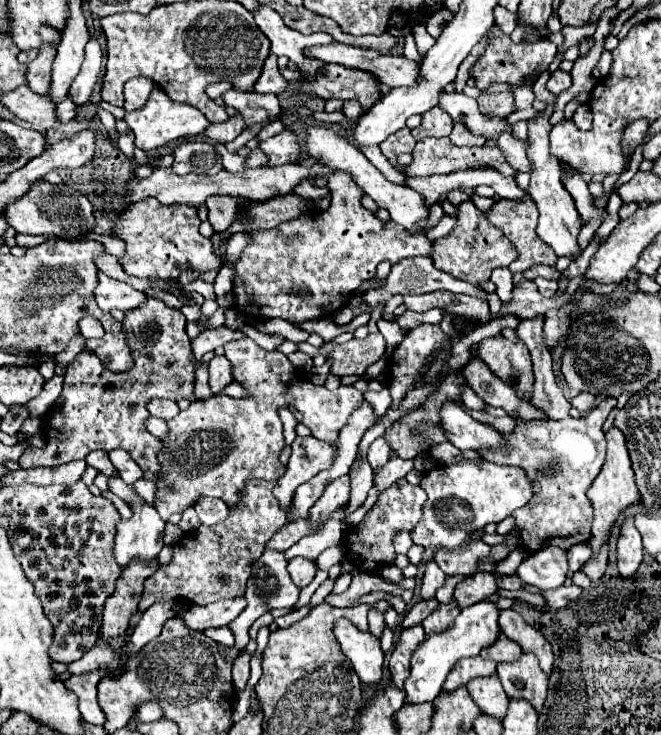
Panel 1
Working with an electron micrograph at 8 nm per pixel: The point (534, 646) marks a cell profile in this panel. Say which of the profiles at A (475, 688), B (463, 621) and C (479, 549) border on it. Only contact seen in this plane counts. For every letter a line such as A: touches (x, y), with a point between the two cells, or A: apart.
A: apart
B: touches (499, 623)
C: apart

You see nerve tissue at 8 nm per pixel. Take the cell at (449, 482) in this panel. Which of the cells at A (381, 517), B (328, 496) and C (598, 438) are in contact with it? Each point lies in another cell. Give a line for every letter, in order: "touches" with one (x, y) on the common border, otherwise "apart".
A: touches (423, 506)
B: apart
C: touches (526, 475)

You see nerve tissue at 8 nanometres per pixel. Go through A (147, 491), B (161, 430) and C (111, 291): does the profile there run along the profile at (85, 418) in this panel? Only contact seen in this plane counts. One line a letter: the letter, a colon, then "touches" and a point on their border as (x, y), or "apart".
A: touches (150, 480)
B: touches (150, 432)
C: touches (137, 307)

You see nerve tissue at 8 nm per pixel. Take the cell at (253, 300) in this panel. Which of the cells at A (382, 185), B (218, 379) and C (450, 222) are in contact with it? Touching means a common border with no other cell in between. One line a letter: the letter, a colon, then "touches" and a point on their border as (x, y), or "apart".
A: touches (352, 179)
B: apart
C: touches (428, 239)

